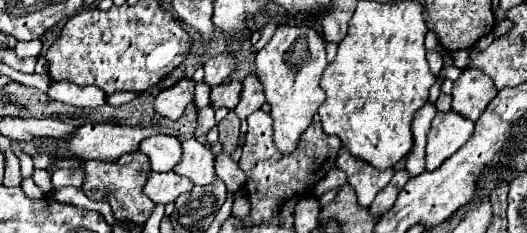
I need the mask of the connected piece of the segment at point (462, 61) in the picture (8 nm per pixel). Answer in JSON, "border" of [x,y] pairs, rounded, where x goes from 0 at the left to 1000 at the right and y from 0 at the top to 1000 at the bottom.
{"border":[[[837,219],[841,236],[852,236],[856,253],[860,253],[860,279],[867,288],[867,296],[882,296],[886,279],[890,279],[890,219],[867,219],[867,227],[852,227],[852,219]]]}

